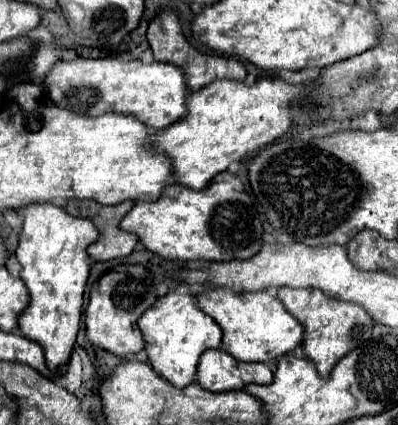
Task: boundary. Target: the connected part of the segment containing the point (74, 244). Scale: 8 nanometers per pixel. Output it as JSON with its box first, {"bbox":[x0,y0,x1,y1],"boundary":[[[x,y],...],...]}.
{"bbox":[16,203,98,375],"boundary":[[[36,203],[30,207],[20,209],[24,215],[24,227],[20,233],[20,245],[16,249],[16,257],[22,265],[20,277],[30,291],[30,307],[22,311],[22,319],[18,319],[18,329],[30,341],[36,341],[44,349],[46,367],[58,375],[58,369],[70,361],[70,353],[80,329],[82,317],[82,301],[84,301],[84,287],[90,275],[90,259],[88,259],[88,245],[98,239],[98,229],[90,219],[72,217],[62,207],[54,203]]]}

